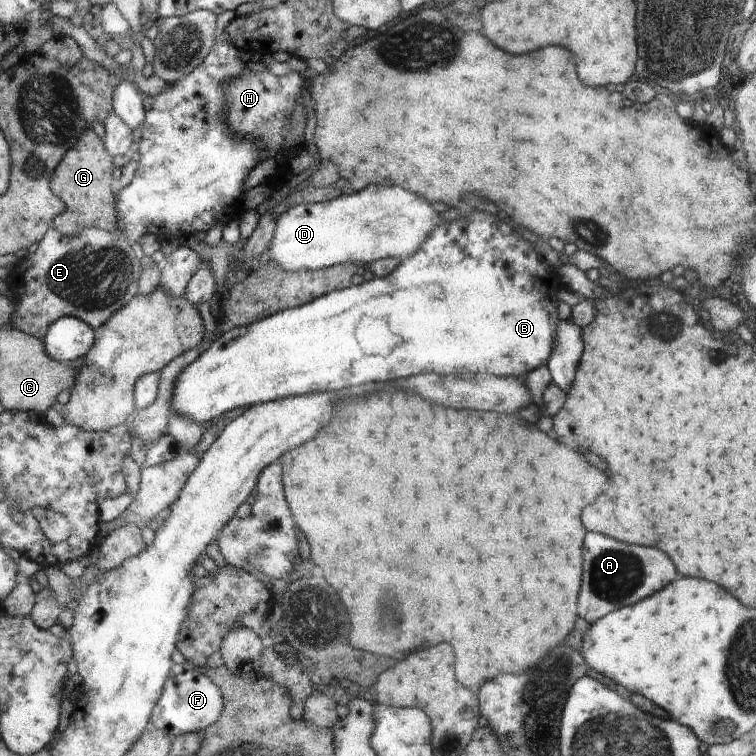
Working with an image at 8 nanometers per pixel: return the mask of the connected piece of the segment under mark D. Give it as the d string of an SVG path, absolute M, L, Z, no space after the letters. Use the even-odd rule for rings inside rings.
M370 186L352 194L340 195L334 200L323 203L305 202L289 208L277 217L275 231L270 242L269 252L264 260L276 262L282 270L320 270L338 263L356 263L367 265L383 258L398 258L399 261L412 258L422 245L442 224L438 212L426 200L418 200L412 192L406 192L398 186Z

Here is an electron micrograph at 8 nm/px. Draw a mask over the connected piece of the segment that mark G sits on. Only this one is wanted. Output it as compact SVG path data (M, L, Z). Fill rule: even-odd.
M88 129L78 146L73 146L57 169L53 191L67 202L68 209L58 214L54 227L66 236L76 236L89 227L119 231L118 199L112 190L114 169L113 155L106 148L105 139L100 138L93 129Z

